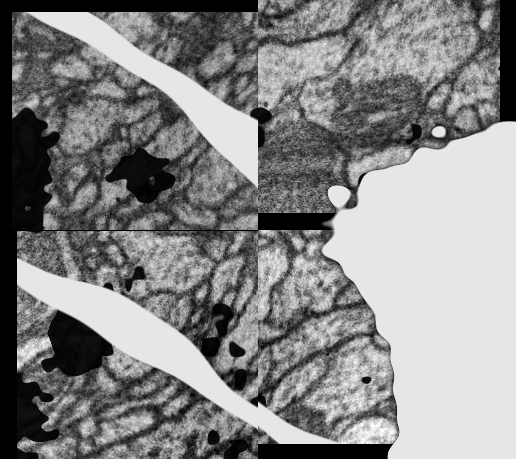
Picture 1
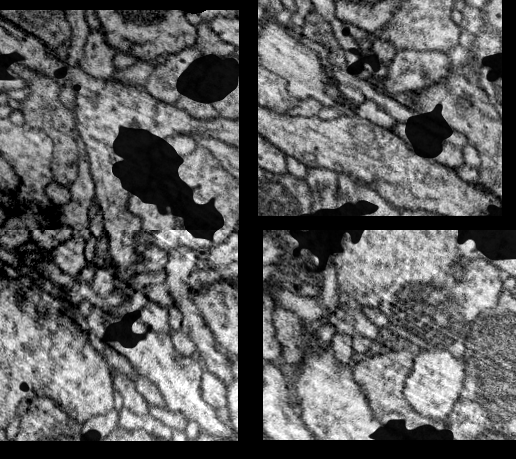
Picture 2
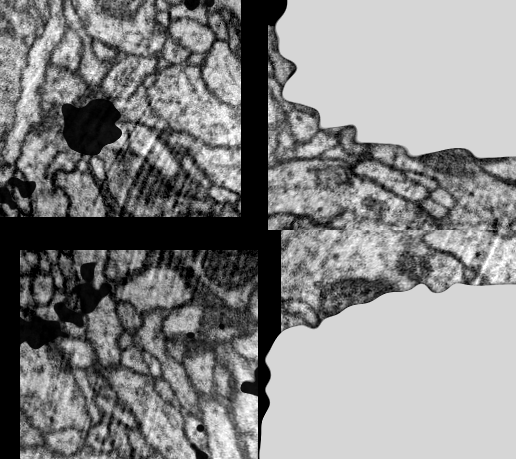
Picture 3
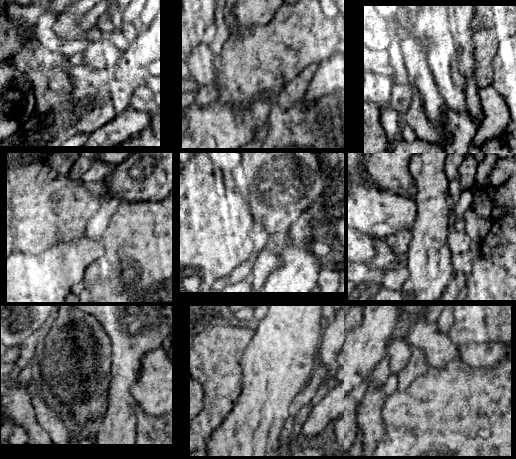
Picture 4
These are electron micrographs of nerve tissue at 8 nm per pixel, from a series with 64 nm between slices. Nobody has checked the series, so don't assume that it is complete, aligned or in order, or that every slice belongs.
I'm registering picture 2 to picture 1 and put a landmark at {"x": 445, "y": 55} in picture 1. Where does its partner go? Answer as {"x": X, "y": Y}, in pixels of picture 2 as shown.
{"x": 368, "y": 286}

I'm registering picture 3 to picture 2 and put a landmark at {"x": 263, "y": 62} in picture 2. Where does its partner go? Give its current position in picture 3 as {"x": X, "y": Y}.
{"x": 212, "y": 90}

